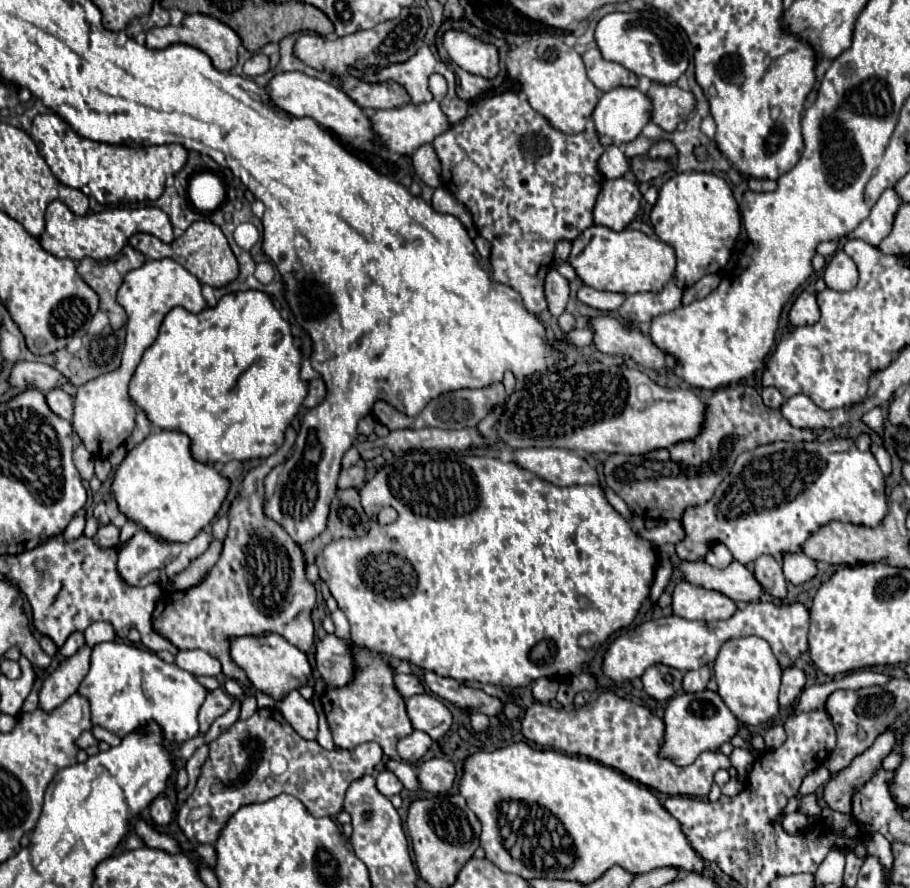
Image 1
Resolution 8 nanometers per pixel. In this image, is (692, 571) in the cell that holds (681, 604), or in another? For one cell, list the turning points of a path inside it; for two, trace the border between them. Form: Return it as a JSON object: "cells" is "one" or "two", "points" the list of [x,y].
{"cells":"two","points":[[684,579],[694,586],[720,592],[720,594],[727,596],[739,605]]}

